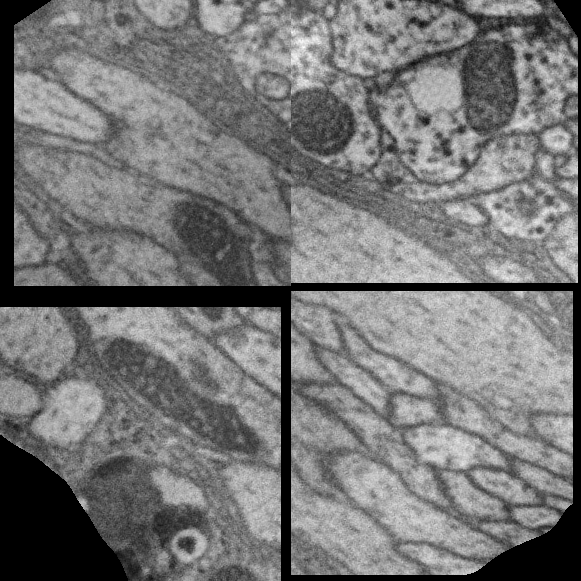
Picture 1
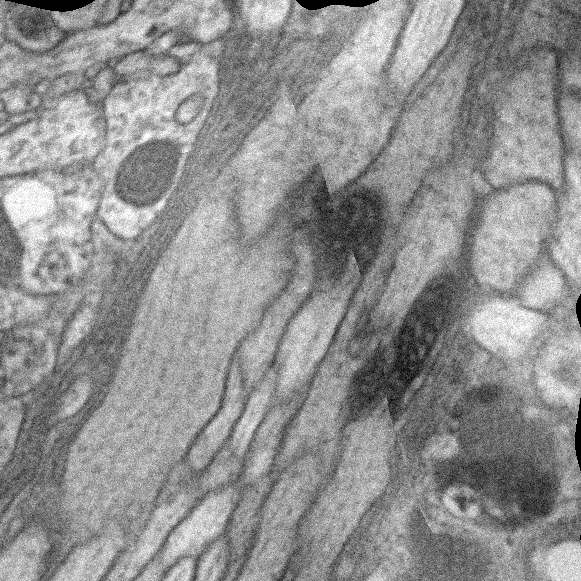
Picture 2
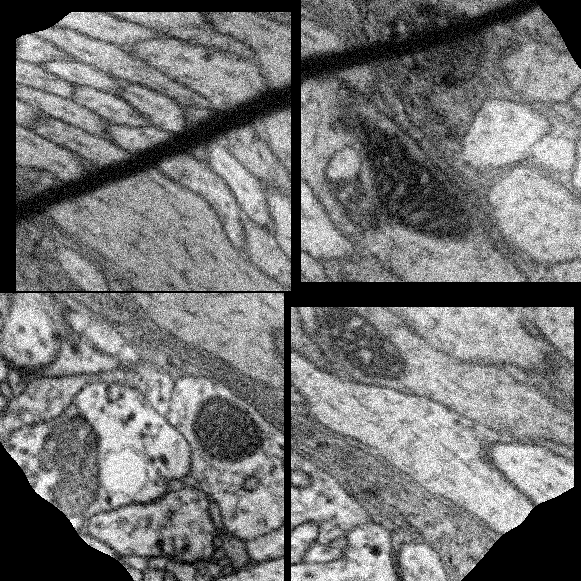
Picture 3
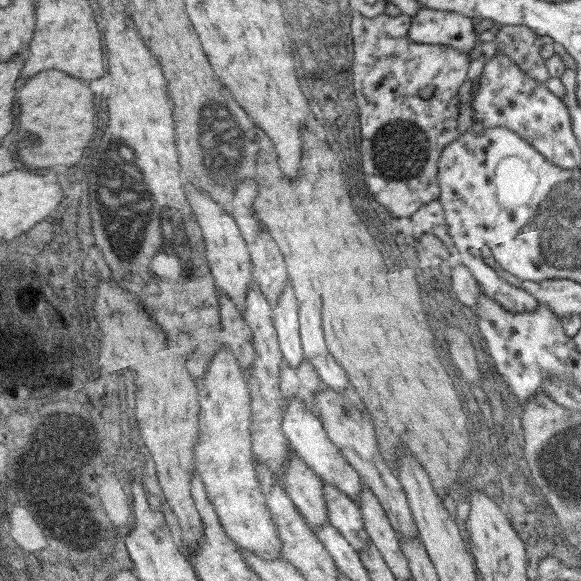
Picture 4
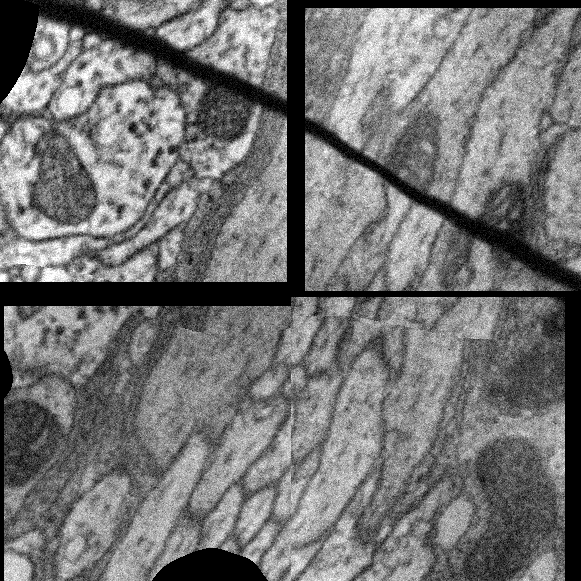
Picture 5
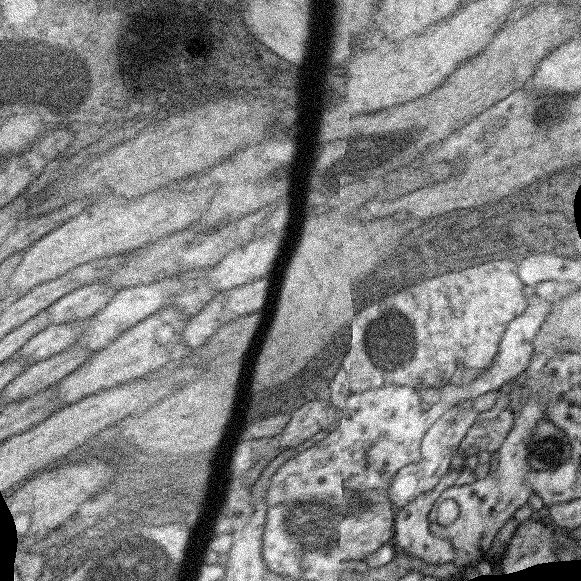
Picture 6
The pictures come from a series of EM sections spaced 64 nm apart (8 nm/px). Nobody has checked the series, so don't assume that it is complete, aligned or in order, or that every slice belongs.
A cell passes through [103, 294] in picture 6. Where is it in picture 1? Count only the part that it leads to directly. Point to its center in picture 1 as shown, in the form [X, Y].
[467, 499]

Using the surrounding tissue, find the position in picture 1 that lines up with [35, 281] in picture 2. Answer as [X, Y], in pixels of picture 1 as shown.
[470, 157]

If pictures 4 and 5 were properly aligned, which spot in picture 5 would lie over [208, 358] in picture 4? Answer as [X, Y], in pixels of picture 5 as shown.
[380, 369]

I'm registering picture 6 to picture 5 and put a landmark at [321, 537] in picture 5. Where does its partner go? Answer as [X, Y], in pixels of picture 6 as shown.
[8, 264]

